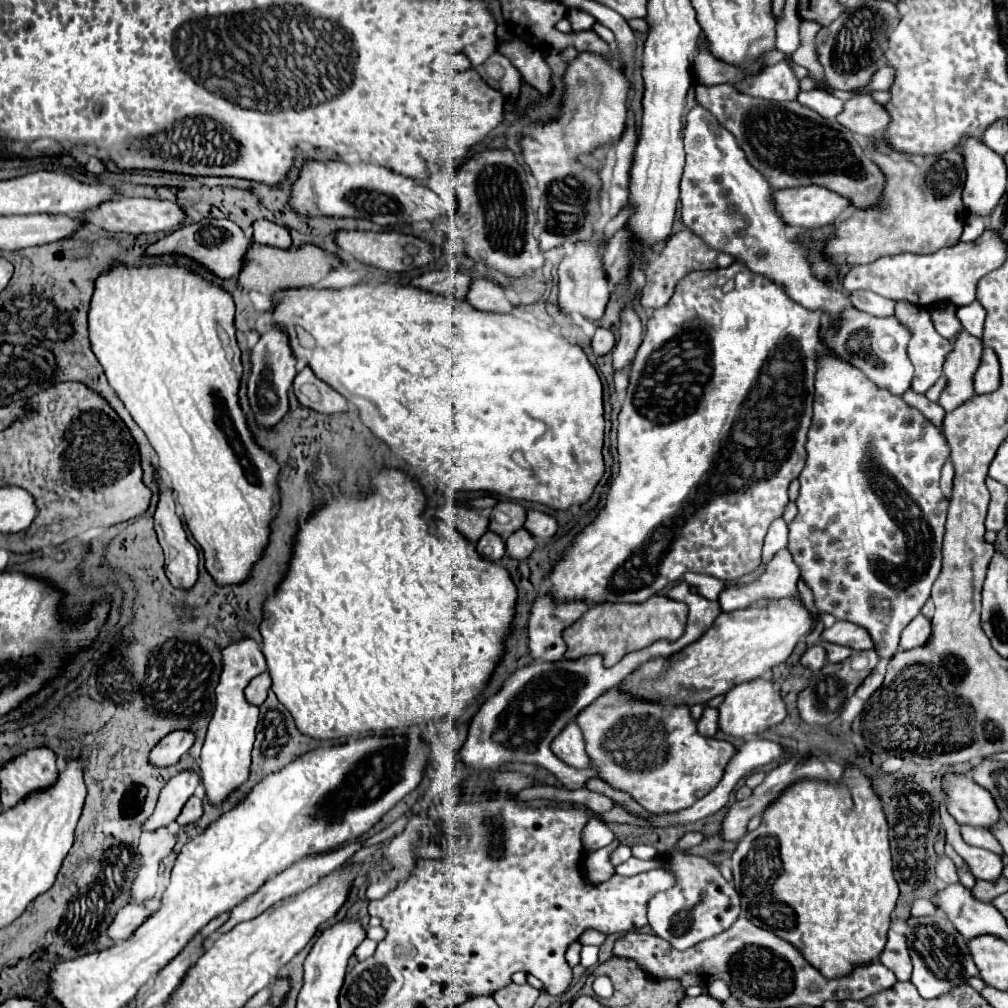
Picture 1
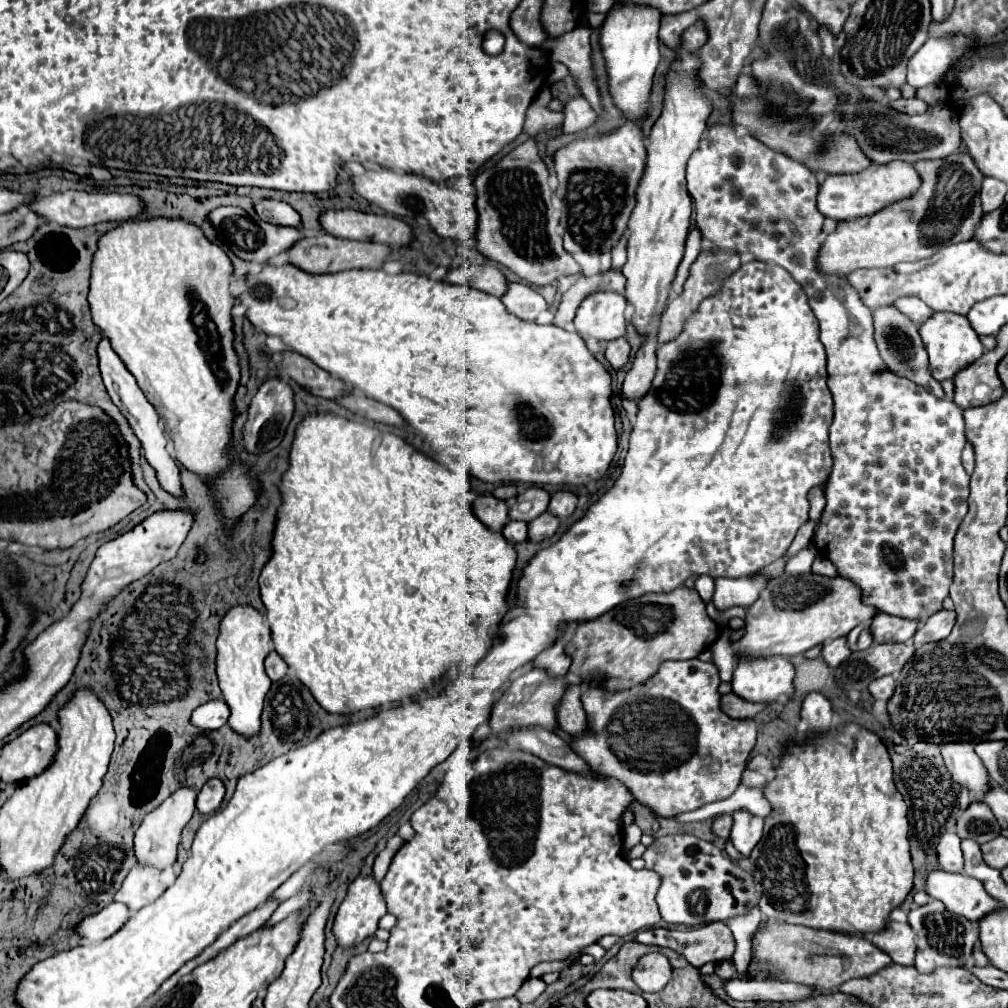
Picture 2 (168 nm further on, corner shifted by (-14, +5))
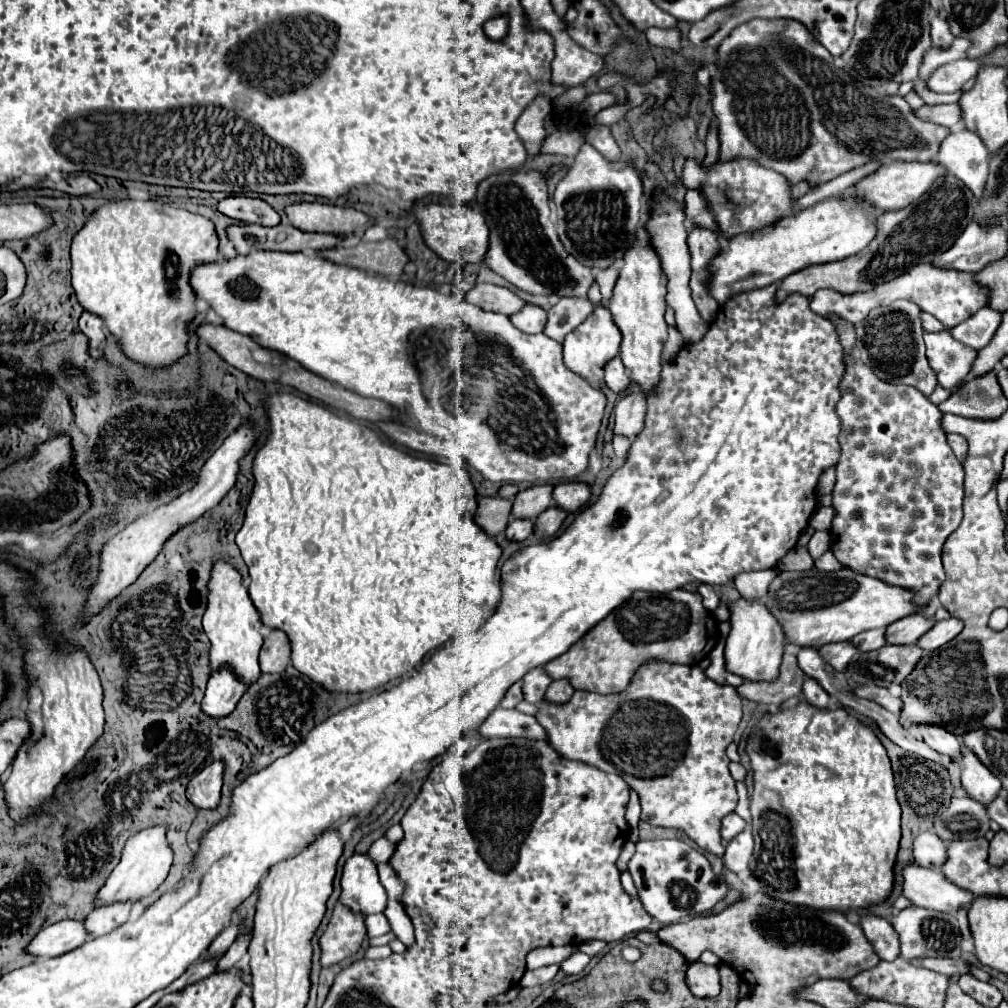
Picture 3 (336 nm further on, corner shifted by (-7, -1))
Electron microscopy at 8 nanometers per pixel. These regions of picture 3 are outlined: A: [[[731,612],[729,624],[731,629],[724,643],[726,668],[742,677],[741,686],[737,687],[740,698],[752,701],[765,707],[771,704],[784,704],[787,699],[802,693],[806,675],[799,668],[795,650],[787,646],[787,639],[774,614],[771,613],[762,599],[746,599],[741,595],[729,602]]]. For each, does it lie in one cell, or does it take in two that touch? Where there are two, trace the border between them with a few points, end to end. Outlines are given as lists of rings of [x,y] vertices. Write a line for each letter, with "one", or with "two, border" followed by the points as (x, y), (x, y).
A: two, border (788, 647), (781, 654), (778, 673), (774, 678), (768, 680), (743, 680)

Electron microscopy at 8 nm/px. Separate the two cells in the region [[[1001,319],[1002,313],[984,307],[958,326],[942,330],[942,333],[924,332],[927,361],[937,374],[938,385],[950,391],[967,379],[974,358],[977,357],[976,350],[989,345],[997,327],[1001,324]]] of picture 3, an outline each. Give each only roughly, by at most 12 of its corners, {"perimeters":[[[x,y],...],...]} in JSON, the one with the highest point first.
{"perimeters":[[[984,307],[949,333],[981,350],[993,339],[1002,313]],[[948,328],[924,332],[927,361],[950,391],[967,379],[977,351]]]}

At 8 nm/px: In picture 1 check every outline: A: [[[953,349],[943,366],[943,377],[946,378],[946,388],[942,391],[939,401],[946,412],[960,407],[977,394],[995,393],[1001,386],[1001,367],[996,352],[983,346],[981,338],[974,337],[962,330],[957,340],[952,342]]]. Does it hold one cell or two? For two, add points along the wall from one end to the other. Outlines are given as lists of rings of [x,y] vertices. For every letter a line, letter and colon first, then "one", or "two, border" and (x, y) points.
A: two, border (985, 347), (982, 350), (979, 364), (973, 375), (973, 389), (976, 394)

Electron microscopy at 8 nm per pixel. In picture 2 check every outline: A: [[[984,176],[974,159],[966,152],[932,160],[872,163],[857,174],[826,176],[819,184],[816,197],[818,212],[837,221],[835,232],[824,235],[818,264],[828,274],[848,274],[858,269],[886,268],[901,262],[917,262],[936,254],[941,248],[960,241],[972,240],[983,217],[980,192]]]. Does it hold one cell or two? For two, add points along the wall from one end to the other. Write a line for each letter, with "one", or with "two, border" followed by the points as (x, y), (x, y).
A: two, border (913, 163), (913, 167), (920, 179), (915, 192), (884, 205), (870, 215), (837, 221)

